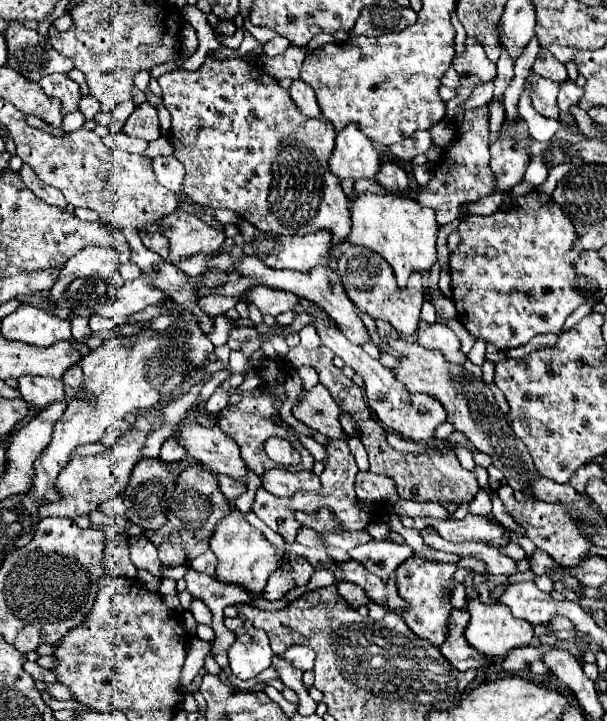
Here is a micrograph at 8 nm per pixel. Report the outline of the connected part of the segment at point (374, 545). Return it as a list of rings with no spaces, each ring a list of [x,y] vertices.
[[[369,541],[365,545],[359,545],[349,551],[351,559],[363,563],[371,573],[381,577],[383,583],[391,579],[391,575],[397,571],[397,567],[413,557],[413,551],[407,543],[385,543],[385,541]]]

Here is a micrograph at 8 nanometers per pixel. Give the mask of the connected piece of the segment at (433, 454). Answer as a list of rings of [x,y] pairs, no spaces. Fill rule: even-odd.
[[[293,347],[287,353],[287,361],[293,367],[295,365],[299,367],[303,363],[309,363],[309,365],[317,367],[319,381],[327,387],[327,391],[337,401],[337,405],[353,417],[357,429],[361,431],[361,443],[369,453],[369,471],[393,479],[401,499],[411,499],[411,501],[419,501],[419,503],[433,501],[433,503],[439,503],[445,509],[453,503],[455,505],[471,503],[475,499],[475,495],[479,491],[479,483],[475,479],[475,473],[461,467],[461,463],[459,463],[453,449],[441,449],[441,451],[439,449],[427,449],[423,453],[401,453],[401,451],[397,451],[389,445],[387,429],[383,425],[379,425],[379,421],[369,411],[369,407],[365,403],[365,397],[361,393],[361,387],[357,387],[349,377],[343,375],[341,369],[337,369],[333,365],[333,353],[329,349],[317,347],[313,351],[305,351],[303,347]]]

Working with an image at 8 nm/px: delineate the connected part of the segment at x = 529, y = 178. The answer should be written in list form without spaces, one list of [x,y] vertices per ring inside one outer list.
[[[543,155],[533,157],[525,171],[525,181],[531,183],[533,187],[539,187],[547,179],[547,173],[549,173],[549,167],[545,167],[545,157]]]

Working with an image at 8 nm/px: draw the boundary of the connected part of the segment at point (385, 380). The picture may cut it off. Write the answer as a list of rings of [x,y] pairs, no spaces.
[[[319,313],[315,315],[315,321],[313,325],[317,327],[317,333],[321,337],[321,343],[325,347],[329,347],[335,355],[339,355],[345,365],[353,367],[355,373],[361,373],[363,379],[365,379],[365,395],[367,395],[367,403],[369,407],[375,411],[375,415],[379,417],[379,421],[401,433],[403,437],[411,437],[413,441],[427,441],[427,439],[433,439],[435,435],[435,429],[447,419],[447,411],[445,407],[431,395],[425,395],[425,393],[417,393],[417,395],[411,395],[409,391],[405,391],[405,387],[401,383],[397,383],[393,377],[385,377],[385,367],[369,357],[359,345],[351,343],[349,339],[345,339],[345,335],[333,327],[329,327],[329,317],[325,313]]]

